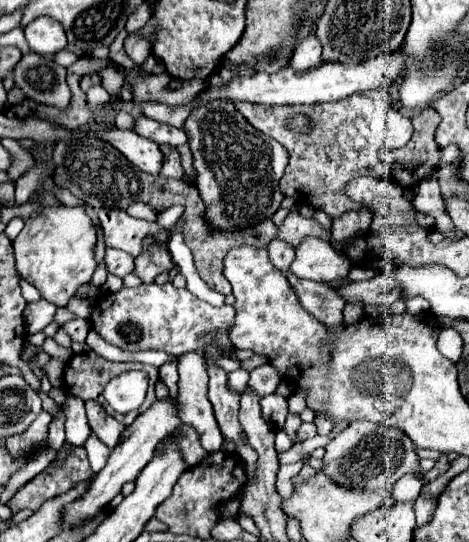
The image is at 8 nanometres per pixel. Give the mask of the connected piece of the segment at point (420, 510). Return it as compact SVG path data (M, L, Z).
M420 494L420 496L418 496L418 500L416 500L416 504L414 504L416 526L420 526L420 524L426 524L426 522L430 520L430 516L432 516L434 508L436 508L436 504L434 504L434 498Z

